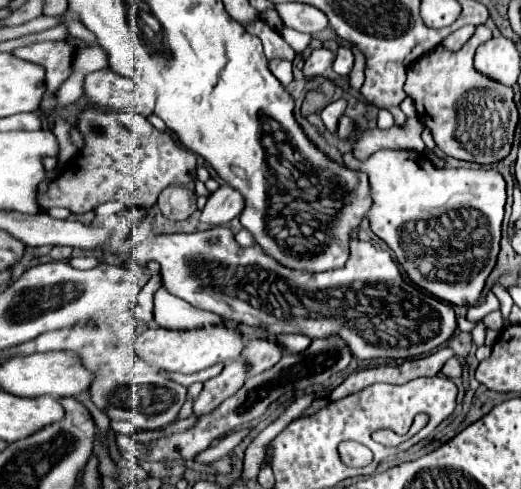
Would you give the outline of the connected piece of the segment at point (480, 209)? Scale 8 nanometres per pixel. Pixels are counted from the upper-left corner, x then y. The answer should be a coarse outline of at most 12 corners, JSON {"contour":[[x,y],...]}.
{"contour":[[379,149],[371,231],[409,279],[477,303],[499,253],[495,169]]}

